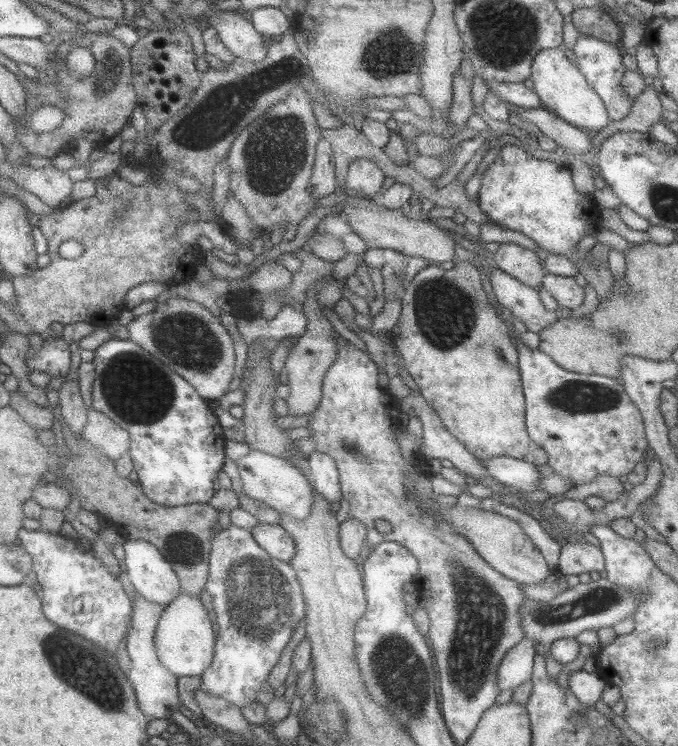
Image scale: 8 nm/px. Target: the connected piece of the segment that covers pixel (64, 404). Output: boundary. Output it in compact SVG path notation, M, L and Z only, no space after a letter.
M68 381L61 386L59 391L60 414L76 438L82 435L86 423L88 423L87 410L84 399L81 397L81 390L78 381Z

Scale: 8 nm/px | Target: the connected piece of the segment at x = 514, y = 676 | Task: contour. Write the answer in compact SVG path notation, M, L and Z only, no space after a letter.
M524 638L513 646L503 658L497 670L496 684L501 691L514 690L531 680L536 654L536 640Z

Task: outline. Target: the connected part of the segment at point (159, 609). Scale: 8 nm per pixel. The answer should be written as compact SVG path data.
M138 592L133 596L132 605L131 627L126 640L128 656L131 658L127 677L130 683L132 683L134 691L136 691L135 695L139 702L140 710L150 719L167 720L178 709L181 699L178 696L177 686L179 676L170 672L160 662L155 647L156 629L165 606L150 602Z

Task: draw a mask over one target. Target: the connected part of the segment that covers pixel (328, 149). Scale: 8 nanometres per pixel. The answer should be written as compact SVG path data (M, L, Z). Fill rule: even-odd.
M322 137L317 144L315 167L311 176L312 194L319 199L329 197L337 190L335 175L335 156L332 145L326 137Z

